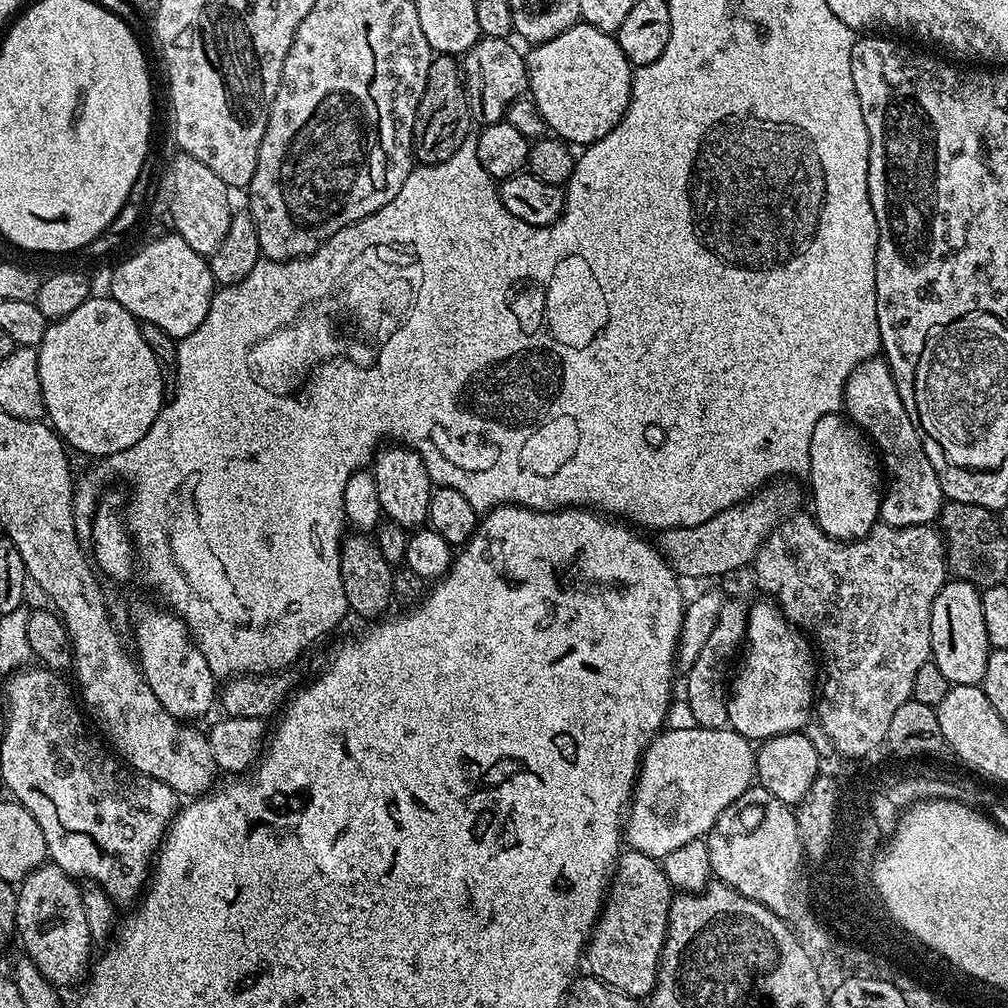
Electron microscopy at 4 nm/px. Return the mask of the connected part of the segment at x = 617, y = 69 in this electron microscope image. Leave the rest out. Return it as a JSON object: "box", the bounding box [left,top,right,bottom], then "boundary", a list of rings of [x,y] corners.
{"box":[526,22,633,146],"boundary":[[[577,22],[558,38],[535,45],[526,56],[528,65],[528,87],[530,98],[538,106],[545,124],[559,139],[569,145],[588,144],[595,146],[626,114],[628,103],[632,101],[633,65],[623,53],[615,35],[598,30],[594,26]]]}

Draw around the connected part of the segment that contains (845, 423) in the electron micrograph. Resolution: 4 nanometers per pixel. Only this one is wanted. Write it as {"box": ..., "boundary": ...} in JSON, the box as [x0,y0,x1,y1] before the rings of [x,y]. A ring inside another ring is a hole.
{"box":[806,412,882,540],"boundary":[[[840,412],[826,414],[814,426],[806,480],[812,483],[812,508],[818,526],[835,540],[861,540],[878,523],[882,464],[871,440]]]}

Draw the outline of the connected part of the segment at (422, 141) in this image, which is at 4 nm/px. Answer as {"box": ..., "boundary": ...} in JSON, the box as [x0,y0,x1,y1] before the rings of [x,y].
{"box":[412,55,474,165],"boundary":[[[433,55],[426,78],[426,90],[418,102],[414,122],[412,151],[415,159],[421,165],[446,162],[446,158],[450,158],[450,154],[454,154],[454,150],[458,150],[458,146],[462,146],[464,141],[469,139],[471,132],[468,131],[472,127],[474,121],[464,93],[461,61],[454,56]]]}

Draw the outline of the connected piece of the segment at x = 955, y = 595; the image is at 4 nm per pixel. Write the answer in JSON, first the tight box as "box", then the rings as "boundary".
{"box":[930,579,989,685],"boundary":[[[949,579],[938,590],[930,614],[930,659],[946,674],[949,685],[979,684],[986,674],[986,658],[989,654],[986,638],[986,617],[982,614],[981,589],[965,580]]]}

